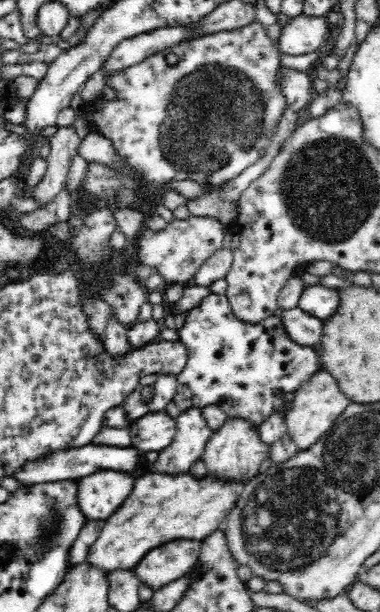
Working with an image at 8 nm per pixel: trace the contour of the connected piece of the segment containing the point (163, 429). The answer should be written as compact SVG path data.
M166 411L144 415L127 427L132 439L132 446L141 452L160 452L175 437L177 424Z

